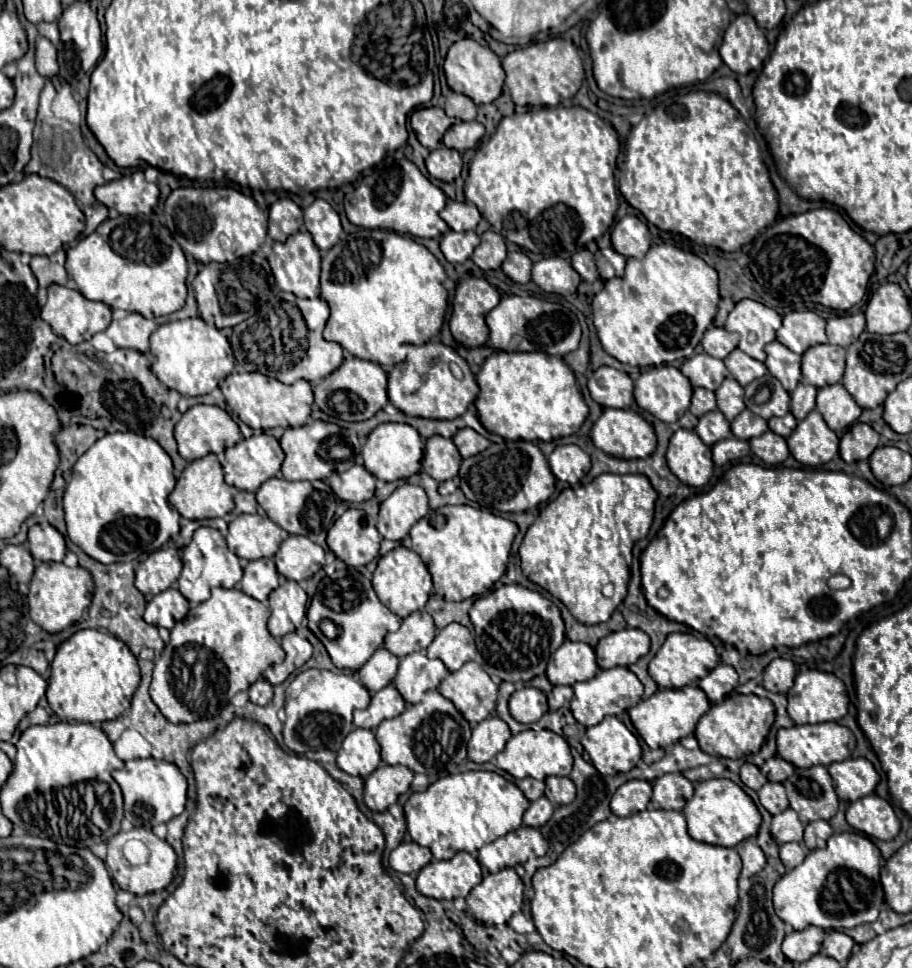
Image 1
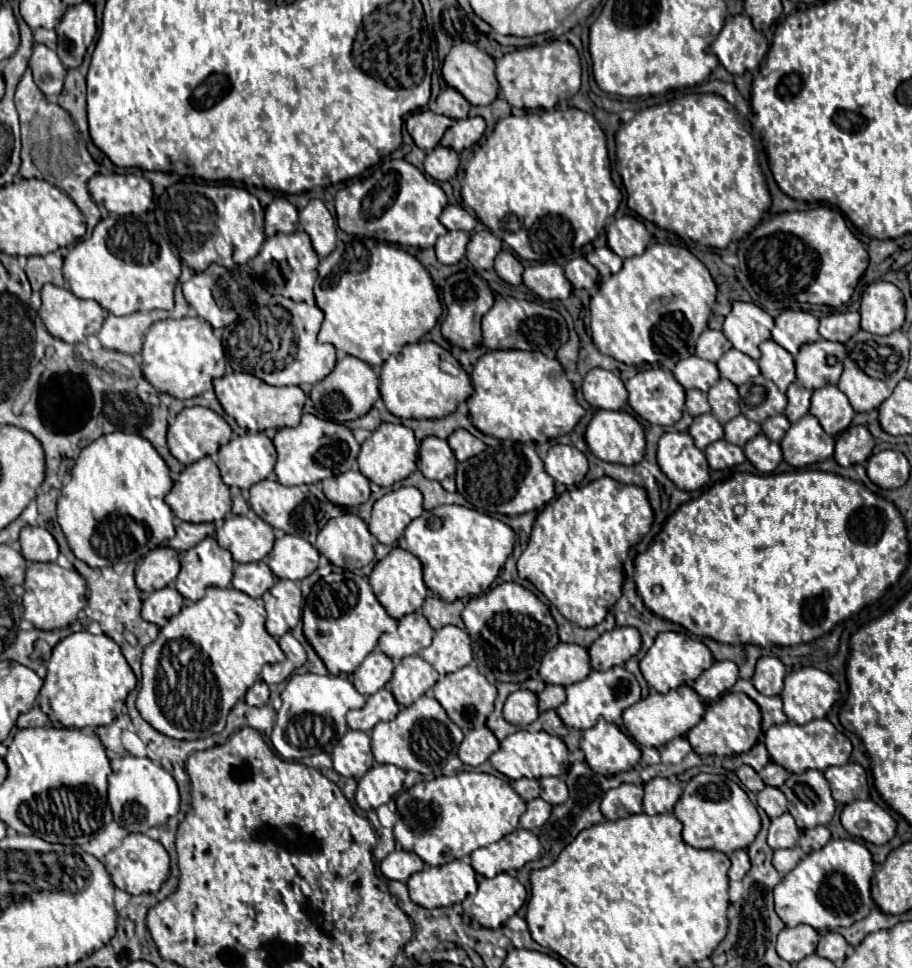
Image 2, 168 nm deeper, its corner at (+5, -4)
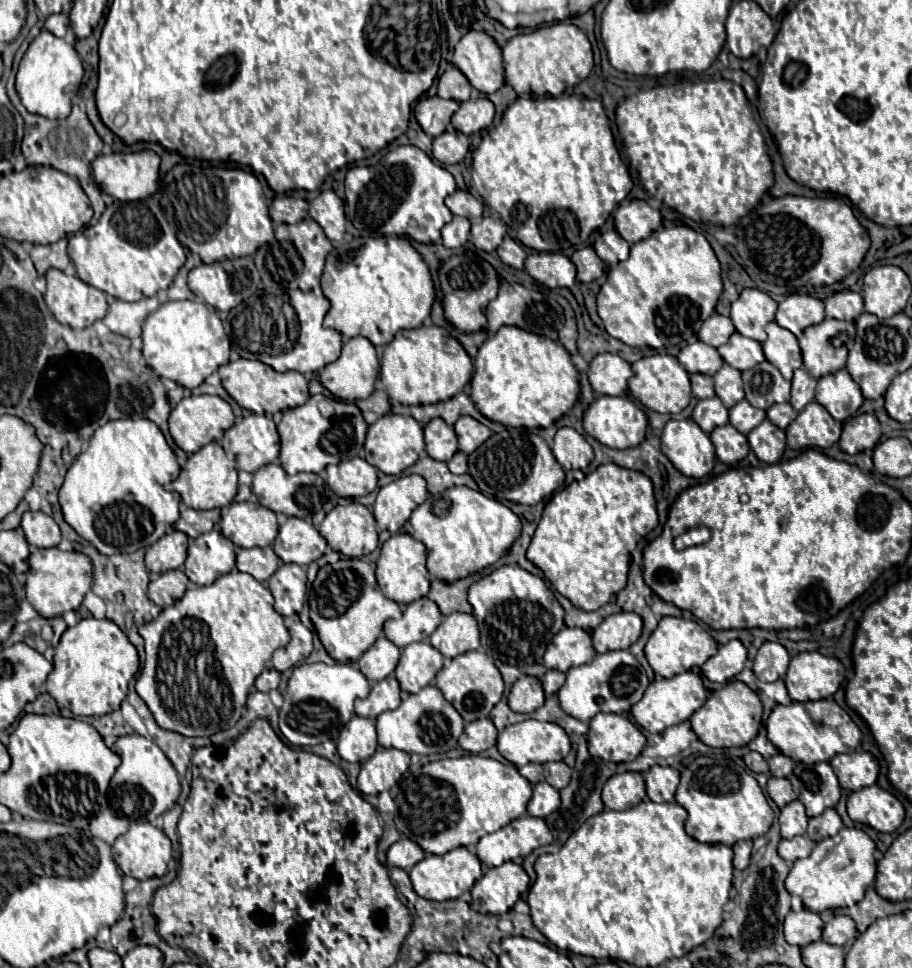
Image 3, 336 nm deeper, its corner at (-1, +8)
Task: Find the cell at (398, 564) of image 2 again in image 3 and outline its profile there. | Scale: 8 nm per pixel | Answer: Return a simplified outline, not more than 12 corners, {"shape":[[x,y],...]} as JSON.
{"shape":[[405,532],[381,546],[377,584],[397,604],[429,592],[425,544]]}

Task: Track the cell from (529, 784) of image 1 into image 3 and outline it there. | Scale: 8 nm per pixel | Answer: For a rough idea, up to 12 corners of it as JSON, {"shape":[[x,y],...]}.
{"shape":[[525,764],[519,768],[531,784],[543,780],[541,764]]}

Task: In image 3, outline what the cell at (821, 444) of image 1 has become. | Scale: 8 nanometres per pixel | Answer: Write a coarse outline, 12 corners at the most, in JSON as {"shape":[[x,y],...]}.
{"shape":[[819,402],[785,430],[791,450],[831,448],[841,422]]}

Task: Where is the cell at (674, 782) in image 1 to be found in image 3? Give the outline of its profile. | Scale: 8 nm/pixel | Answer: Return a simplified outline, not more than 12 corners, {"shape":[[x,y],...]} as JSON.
{"shape":[[651,766],[645,774],[653,802],[673,802],[679,770]]}

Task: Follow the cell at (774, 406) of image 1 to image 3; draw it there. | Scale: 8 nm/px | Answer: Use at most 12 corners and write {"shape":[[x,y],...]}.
{"shape":[[767,360],[743,372],[745,400],[789,402],[791,384]]}

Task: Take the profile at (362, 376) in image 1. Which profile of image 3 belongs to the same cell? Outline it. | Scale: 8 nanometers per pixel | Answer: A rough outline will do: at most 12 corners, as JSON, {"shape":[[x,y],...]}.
{"shape":[[349,338],[319,382],[341,400],[367,398],[379,376],[375,346]]}

